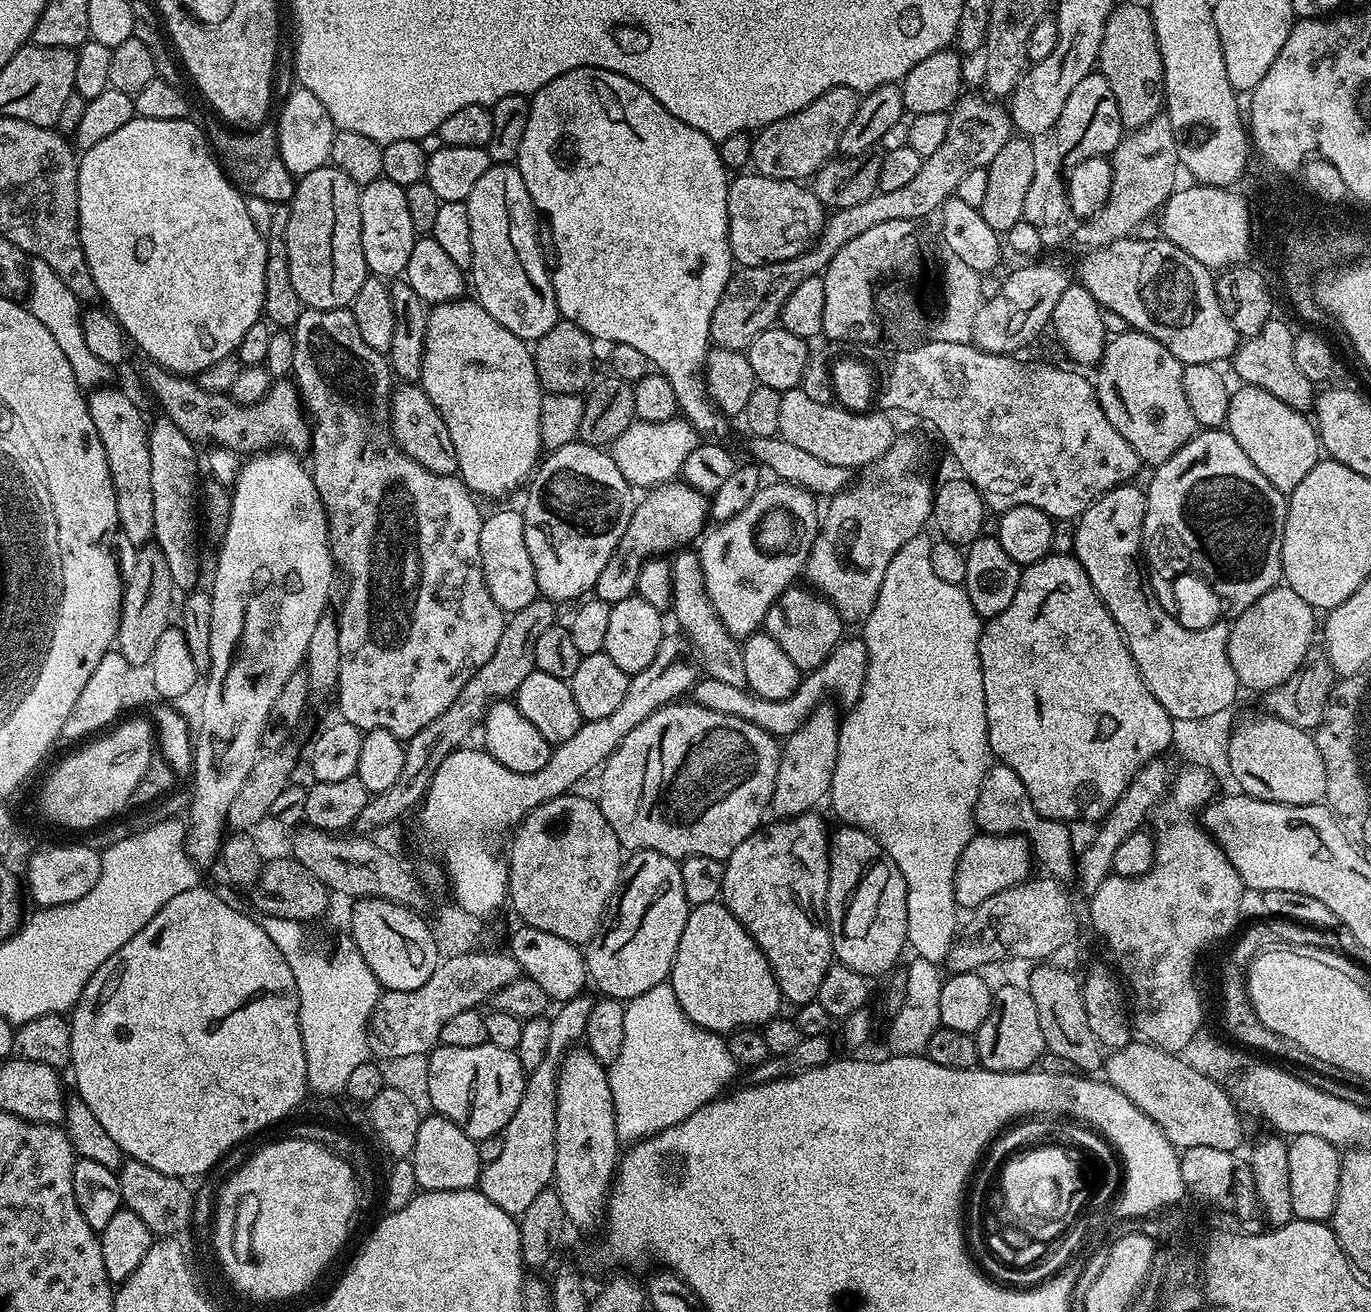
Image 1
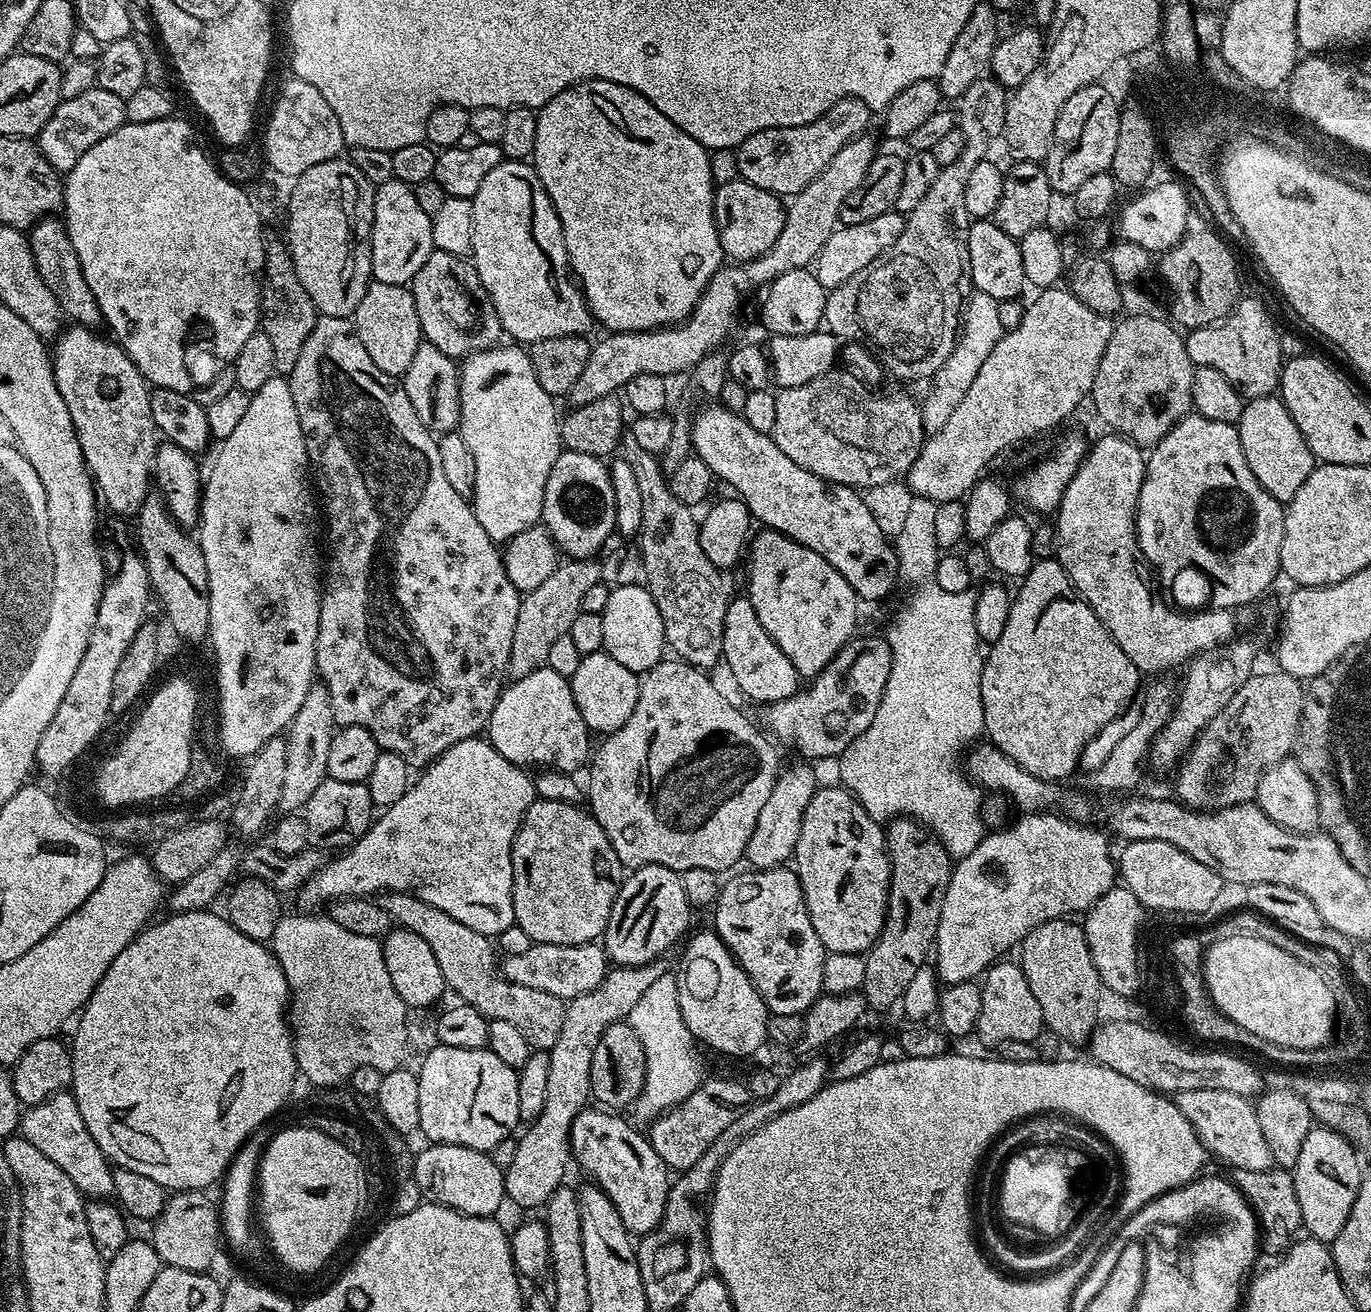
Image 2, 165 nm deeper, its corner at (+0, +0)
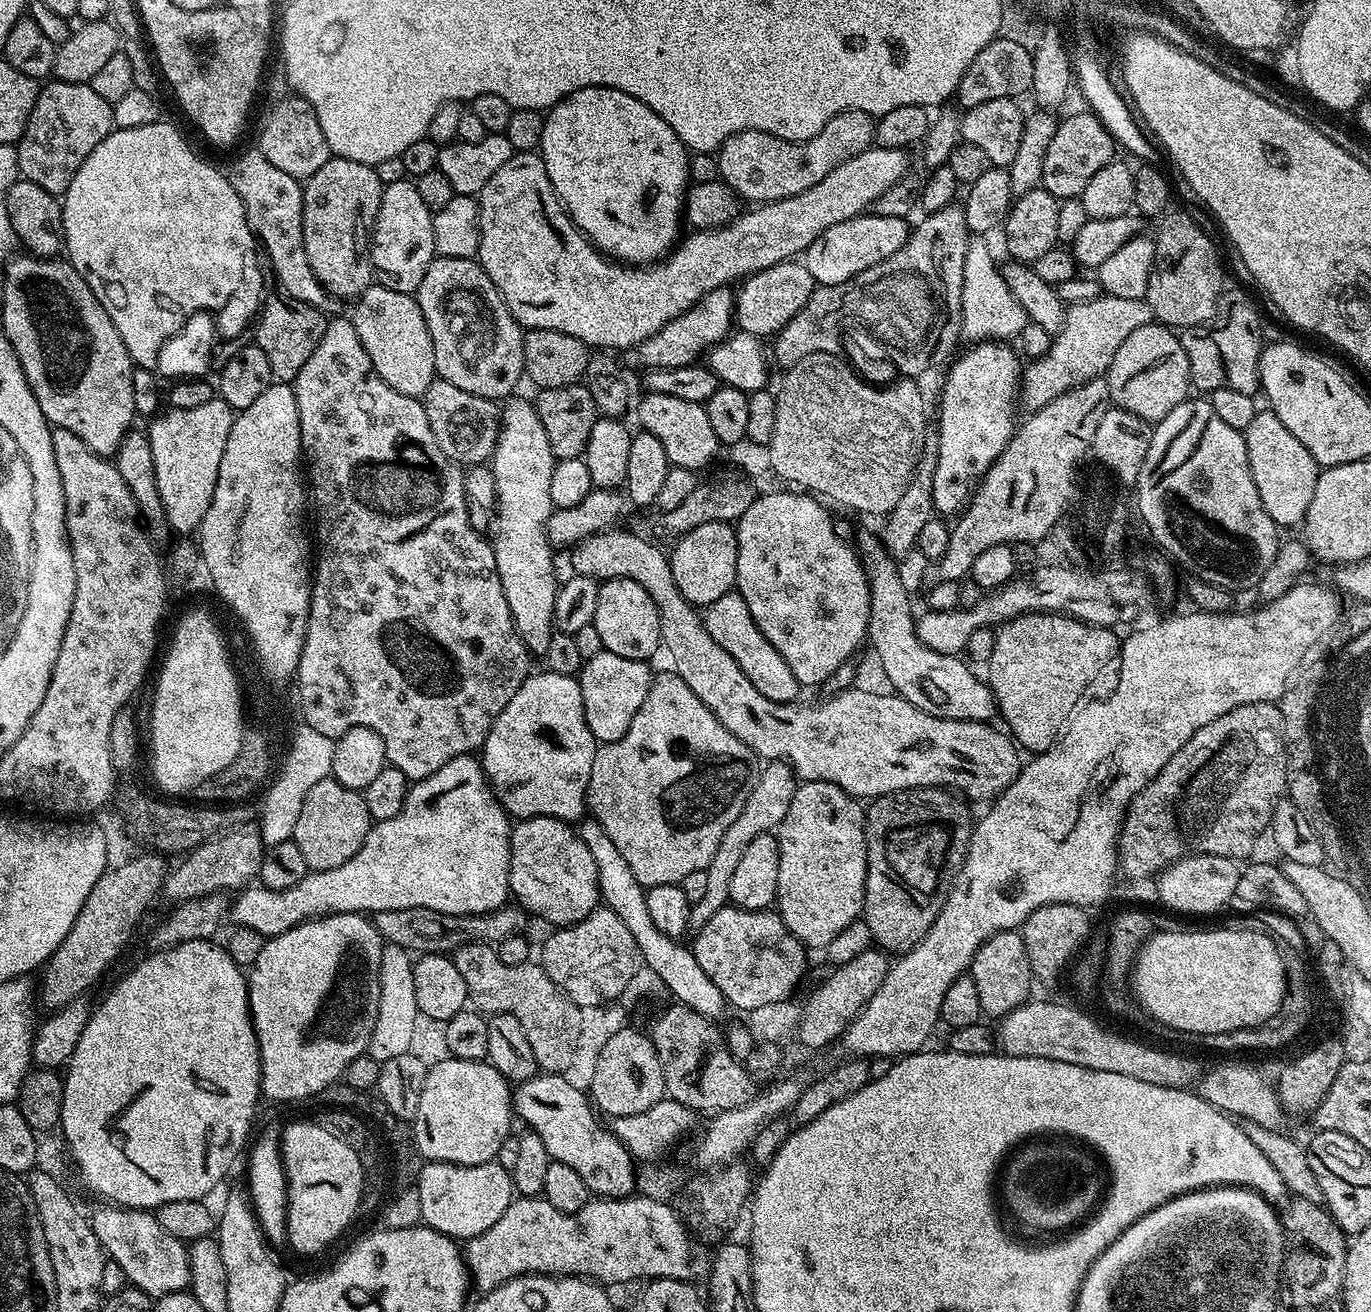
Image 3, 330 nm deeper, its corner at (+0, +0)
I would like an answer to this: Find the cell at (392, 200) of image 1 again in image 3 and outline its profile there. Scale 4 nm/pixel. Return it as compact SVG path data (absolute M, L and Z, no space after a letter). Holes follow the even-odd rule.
M411 179L384 185L370 245L374 276L382 286L399 292L415 293L416 287L422 282L422 274L426 274L430 262L436 256L433 215L426 202L422 202Z

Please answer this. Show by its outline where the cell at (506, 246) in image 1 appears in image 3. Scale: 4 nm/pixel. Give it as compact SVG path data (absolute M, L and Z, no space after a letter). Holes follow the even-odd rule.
M873 146L862 150L862 154L854 154L854 158L830 170L830 174L826 174L818 186L810 186L810 190L802 190L802 194L794 194L794 198L749 207L752 208L749 212L741 211L735 220L721 228L693 231L693 236L685 235L664 259L644 267L617 262L593 246L580 227L569 218L554 186L550 186L544 159L536 152L517 152L510 162L506 162L506 166L502 166L502 170L495 172L490 182L486 182L478 197L478 263L502 294L510 314L521 328L558 330L578 338L592 350L627 350L658 334L666 322L700 303L700 299L710 294L710 290L735 285L755 272L799 257L823 232L830 230L830 226L838 226L838 222L865 215L884 191L890 190L894 182L909 175L908 156L909 153L903 148Z

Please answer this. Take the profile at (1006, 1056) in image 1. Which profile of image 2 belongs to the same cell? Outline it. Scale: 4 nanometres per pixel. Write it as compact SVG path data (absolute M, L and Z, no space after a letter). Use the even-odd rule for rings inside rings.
M997 961L985 972L981 981L982 1010L979 1011L976 1033L990 1050L1000 1047L1002 1042L1037 1041L1044 1032L1044 1019L1038 998L1031 993L1028 979L1019 963Z

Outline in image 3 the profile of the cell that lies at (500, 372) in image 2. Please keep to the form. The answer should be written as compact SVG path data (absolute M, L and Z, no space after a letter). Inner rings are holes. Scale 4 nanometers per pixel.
M509 399L503 405L500 437L490 461L492 477L496 479L496 537L491 537L490 543L516 633L533 657L543 658L554 631L552 619L558 587L556 564L552 561L554 549L548 540L547 529L548 519L554 511L550 478L557 459L550 450L550 438L546 438L546 429L542 427L535 407L529 401L527 404L516 399Z

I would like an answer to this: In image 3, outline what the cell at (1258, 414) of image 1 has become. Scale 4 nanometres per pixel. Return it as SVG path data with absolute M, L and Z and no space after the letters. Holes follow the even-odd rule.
M1270 410L1257 411L1254 422L1243 432L1250 474L1254 474L1254 486L1258 486L1258 498L1262 498L1262 506L1266 506L1266 514L1276 524L1277 529L1292 528L1303 525L1304 516L1308 512L1310 502L1314 499L1314 486L1318 486L1322 468L1315 458L1278 422L1276 415Z

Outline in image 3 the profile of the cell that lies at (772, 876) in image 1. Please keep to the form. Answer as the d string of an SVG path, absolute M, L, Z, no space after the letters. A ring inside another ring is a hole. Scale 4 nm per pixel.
M726 906L702 926L702 930L695 933L696 941L690 944L694 958L704 971L706 976L718 986L718 990L725 996L727 1003L734 1009L741 1008L744 1014L750 1013L758 1006L767 1006L770 1003L782 1003L792 996L791 992L795 990L796 983L804 976L804 971L808 968L808 956L806 945L782 922L779 911L765 910L755 912L745 908L735 906Z

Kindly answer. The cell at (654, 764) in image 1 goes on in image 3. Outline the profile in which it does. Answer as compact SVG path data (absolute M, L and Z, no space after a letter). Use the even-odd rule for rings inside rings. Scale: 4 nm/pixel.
M667 671L661 676L659 673L653 679L650 690L646 694L646 702L642 702L642 706L638 706L638 714L634 714L634 722L630 722L630 730L626 730L626 734L622 734L622 738L609 744L600 744L597 747L594 754L594 766L590 766L590 782L586 801L591 819L596 820L602 826L602 830L606 830L606 834L610 834L610 842L614 842L618 854L622 854L622 858L626 858L626 863L634 873L634 878L638 878L638 882L645 890L667 884L679 886L682 878L686 878L686 874L703 872L710 866L710 858L714 858L714 850L718 850L718 842L722 842L722 834L726 834L730 822L734 822L734 818L738 818L738 814L742 814L742 806L746 806L746 798L750 798L758 775L758 757L750 750L750 746L746 746L746 742L742 742L734 734L730 734L730 730L726 730L726 726L722 726L722 722L718 722L718 718L714 718L714 714L698 698L698 694L694 694L694 690L690 690L690 686L686 686L686 682L682 682L682 678L676 675L675 671Z

